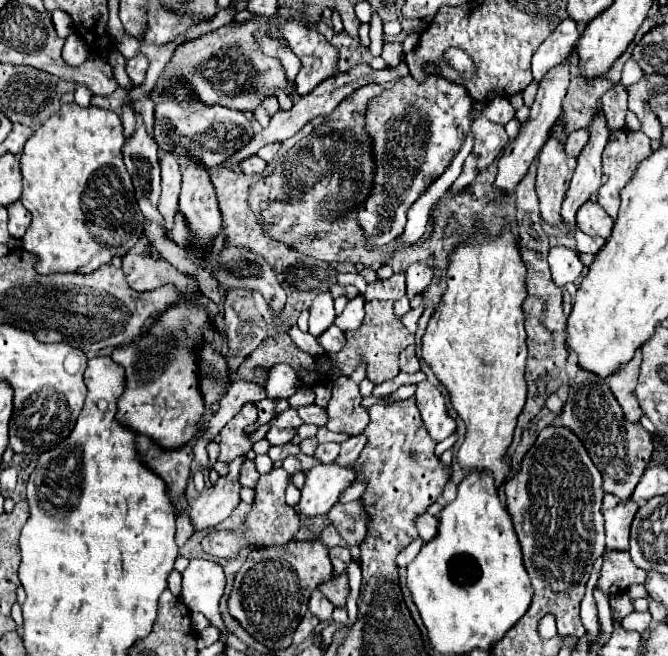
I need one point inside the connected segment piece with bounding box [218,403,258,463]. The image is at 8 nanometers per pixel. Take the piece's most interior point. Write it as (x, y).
(234, 442)

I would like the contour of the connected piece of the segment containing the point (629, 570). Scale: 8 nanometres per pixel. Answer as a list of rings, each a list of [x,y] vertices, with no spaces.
[[[606,551],[598,587],[608,595],[624,593],[634,583],[644,583],[646,571],[634,567],[628,551]]]

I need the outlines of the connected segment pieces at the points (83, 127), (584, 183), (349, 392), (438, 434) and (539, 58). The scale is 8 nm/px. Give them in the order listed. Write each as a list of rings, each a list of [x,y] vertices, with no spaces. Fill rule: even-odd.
[[[76,103],[66,105],[66,109],[62,109],[58,115],[52,115],[52,117],[26,141],[24,151],[22,151],[22,155],[20,155],[20,169],[22,169],[22,181],[24,181],[24,191],[22,191],[20,203],[32,213],[32,223],[30,223],[30,229],[26,231],[26,235],[24,235],[24,239],[22,239],[22,247],[36,257],[36,267],[38,267],[38,273],[40,273],[40,275],[48,275],[48,273],[90,273],[90,271],[96,271],[98,267],[110,265],[112,257],[122,257],[122,255],[118,255],[118,247],[108,247],[108,245],[104,245],[104,243],[98,243],[98,241],[90,235],[90,231],[88,231],[88,229],[92,227],[90,223],[96,223],[96,225],[98,225],[98,221],[104,221],[106,227],[122,227],[122,229],[128,231],[128,233],[132,233],[132,231],[136,231],[138,235],[142,233],[142,229],[144,229],[144,227],[142,227],[144,215],[142,215],[142,211],[138,211],[138,203],[136,203],[136,199],[134,199],[134,185],[132,185],[132,179],[130,179],[130,175],[128,175],[128,171],[126,171],[126,167],[124,167],[122,151],[120,151],[120,147],[122,147],[124,141],[126,141],[126,139],[124,139],[124,135],[122,135],[122,123],[120,123],[120,117],[118,117],[114,111],[106,111],[106,109],[98,109],[98,107],[86,107],[86,109],[82,109],[82,107],[78,107]]]
[[[596,113],[592,125],[590,125],[590,143],[584,147],[584,151],[578,155],[578,165],[572,175],[570,187],[566,191],[566,199],[562,203],[562,221],[564,227],[570,231],[576,225],[576,211],[580,205],[584,205],[592,195],[598,193],[600,187],[600,157],[608,143],[608,127],[602,113]]]
[[[338,377],[332,381],[332,399],[328,403],[326,429],[346,433],[350,437],[360,435],[368,425],[368,411],[360,405],[362,395],[358,385],[350,377]]]
[[[422,381],[414,397],[422,415],[422,423],[430,431],[430,437],[434,441],[442,441],[454,433],[456,423],[446,415],[446,401],[434,385]]]
[[[564,19],[562,25],[556,27],[556,31],[540,45],[540,49],[532,57],[532,75],[536,83],[540,83],[550,69],[566,61],[566,57],[574,51],[578,37],[580,33],[572,19]]]

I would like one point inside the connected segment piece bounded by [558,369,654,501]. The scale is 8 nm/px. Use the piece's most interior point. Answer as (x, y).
(621, 450)

